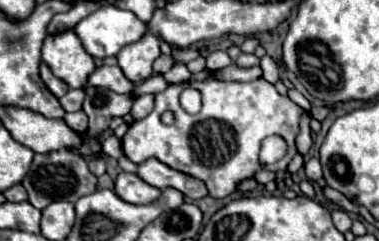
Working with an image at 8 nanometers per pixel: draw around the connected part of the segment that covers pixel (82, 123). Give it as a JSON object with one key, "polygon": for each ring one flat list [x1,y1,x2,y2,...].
{"polygon":[[80,110,80,112,72,112,64,116,64,122,78,134,84,134,88,130,88,116]]}

